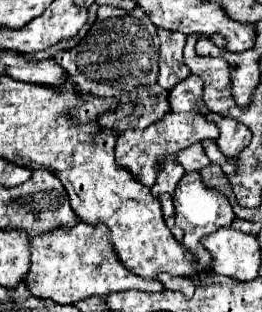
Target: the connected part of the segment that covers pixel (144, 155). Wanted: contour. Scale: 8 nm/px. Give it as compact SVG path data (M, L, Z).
M199 111L179 113L179 115L167 113L159 121L151 123L147 129L123 131L117 139L115 159L117 159L117 165L129 169L135 175L135 179L139 179L143 185L151 187L155 183L165 159L173 157L181 149L185 149L201 139L217 139L217 127L211 121L207 121Z

